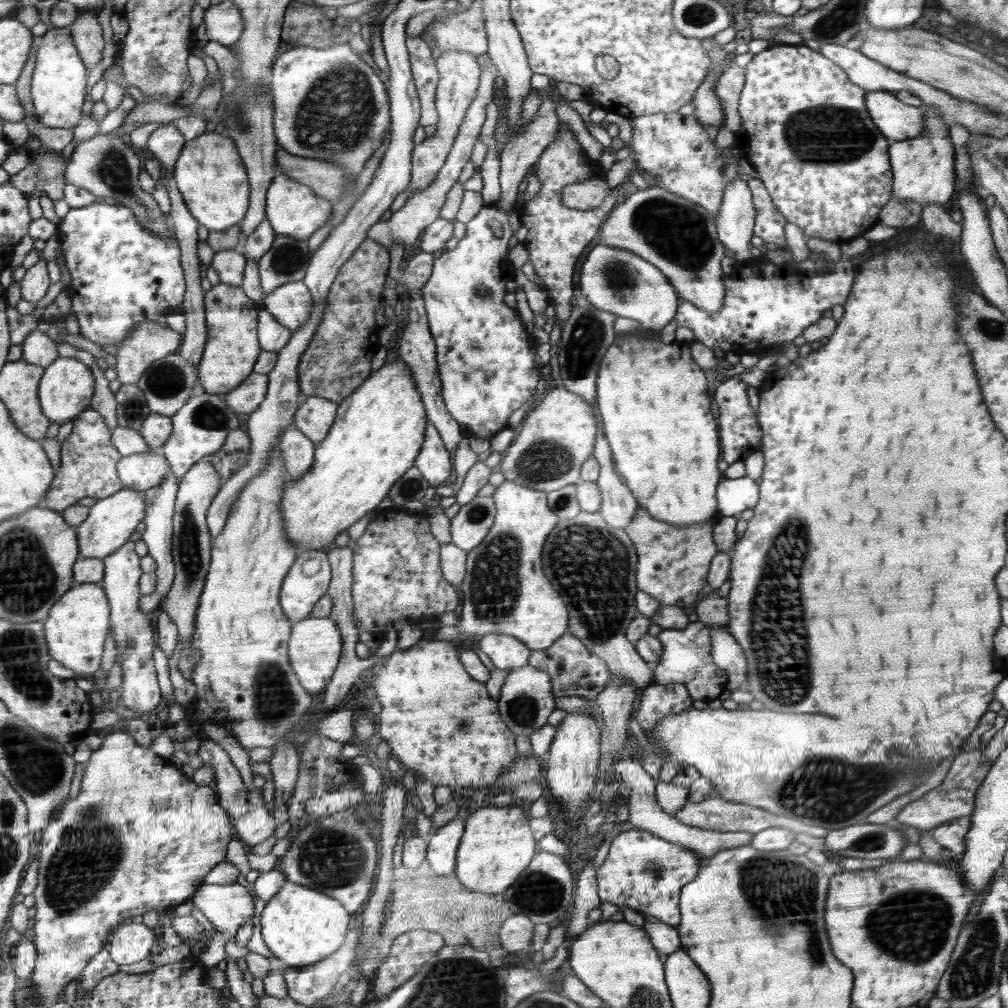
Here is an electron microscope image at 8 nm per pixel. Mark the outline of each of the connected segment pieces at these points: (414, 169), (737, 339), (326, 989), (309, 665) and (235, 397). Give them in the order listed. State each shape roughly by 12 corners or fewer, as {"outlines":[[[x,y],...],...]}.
{"outlines":[[[459,50],[441,52],[436,134],[412,151],[409,196],[436,180],[466,109],[480,65]],[[852,256],[832,274],[725,278],[708,312],[683,301],[675,320],[693,342],[739,355],[792,343],[846,303]],[[361,926],[320,963],[285,967],[287,996],[309,1007],[353,963]],[[328,617],[294,624],[289,659],[306,692],[320,693],[344,637]],[[253,372],[225,394],[235,413],[257,410],[269,376]]]}

